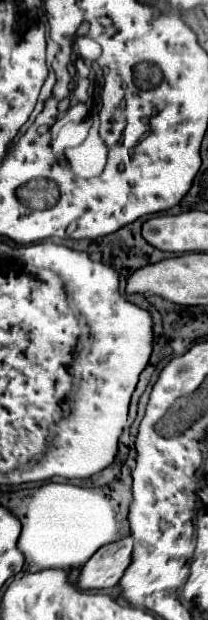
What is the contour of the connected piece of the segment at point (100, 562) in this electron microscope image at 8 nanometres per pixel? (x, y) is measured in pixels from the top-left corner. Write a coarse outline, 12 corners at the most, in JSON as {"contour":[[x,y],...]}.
{"contour":[[131,536],[101,546],[81,590],[113,588],[131,562]]}

